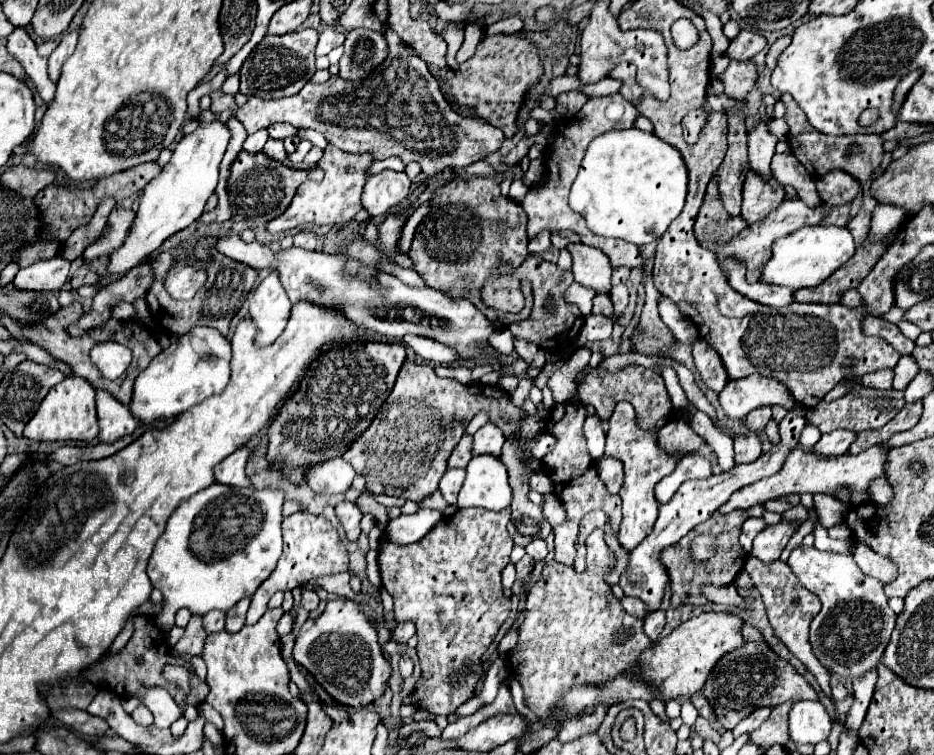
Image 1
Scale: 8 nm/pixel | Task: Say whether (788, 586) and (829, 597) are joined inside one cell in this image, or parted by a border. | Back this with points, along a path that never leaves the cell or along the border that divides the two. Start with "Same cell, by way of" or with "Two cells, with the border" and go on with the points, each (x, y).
Two cells, with the border (788, 562), (792, 573), (796, 575), (802, 587), (814, 593), (820, 600), (820, 612), (810, 623), (809, 642), (818, 661), (831, 675)

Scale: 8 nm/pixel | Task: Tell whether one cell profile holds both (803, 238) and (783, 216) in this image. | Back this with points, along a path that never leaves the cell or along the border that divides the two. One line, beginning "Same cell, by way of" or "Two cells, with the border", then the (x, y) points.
Two cells, with the border (759, 280), (767, 260), (771, 259), (772, 245), (778, 239), (787, 237), (802, 227), (821, 224)

